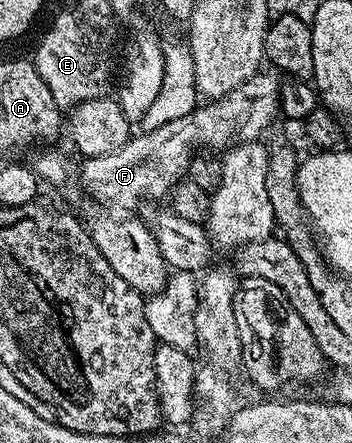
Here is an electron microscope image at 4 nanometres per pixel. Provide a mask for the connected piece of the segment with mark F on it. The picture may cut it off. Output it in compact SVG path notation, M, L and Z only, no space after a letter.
M272 70L256 73L242 85L226 95L211 99L206 103L197 105L190 114L166 122L158 126L156 130L140 132L133 135L128 142L114 153L101 155L100 157L86 158L78 168L78 180L84 183L85 190L102 202L113 202L122 210L130 210L144 196L164 197L176 187L187 175L187 168L193 158L196 146L202 144L222 144L226 140L239 143L254 142L260 138L260 134L271 124L272 118L279 115L281 77Z

